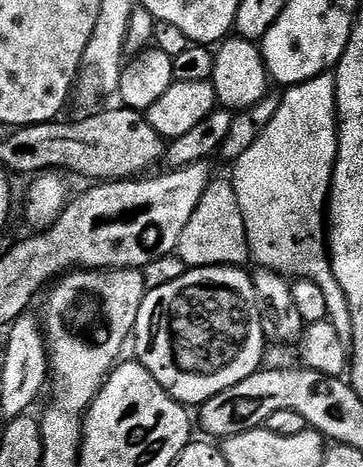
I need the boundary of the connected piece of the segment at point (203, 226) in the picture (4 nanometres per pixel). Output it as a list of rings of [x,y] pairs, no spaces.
[[[210,182],[199,205],[195,205],[195,213],[191,213],[191,221],[187,221],[187,229],[183,229],[183,237],[179,237],[179,245],[175,253],[189,269],[195,267],[235,267],[244,264],[244,259],[250,258],[249,242],[243,225],[243,213],[239,213],[239,201],[235,197],[232,182]]]

